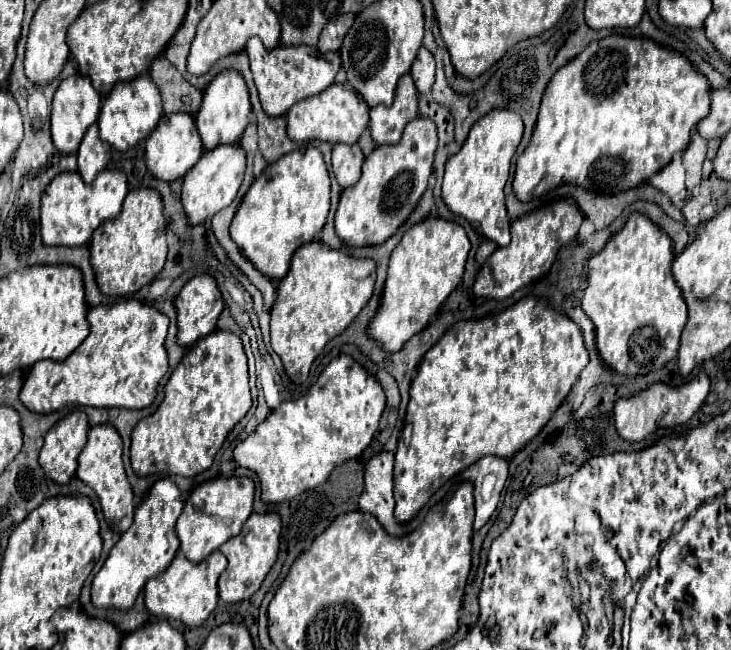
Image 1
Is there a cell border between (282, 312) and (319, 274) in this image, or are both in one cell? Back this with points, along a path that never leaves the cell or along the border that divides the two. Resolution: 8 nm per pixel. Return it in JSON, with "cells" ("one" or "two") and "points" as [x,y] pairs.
{"cells":"one","points":[[283,310],[313,294]]}

